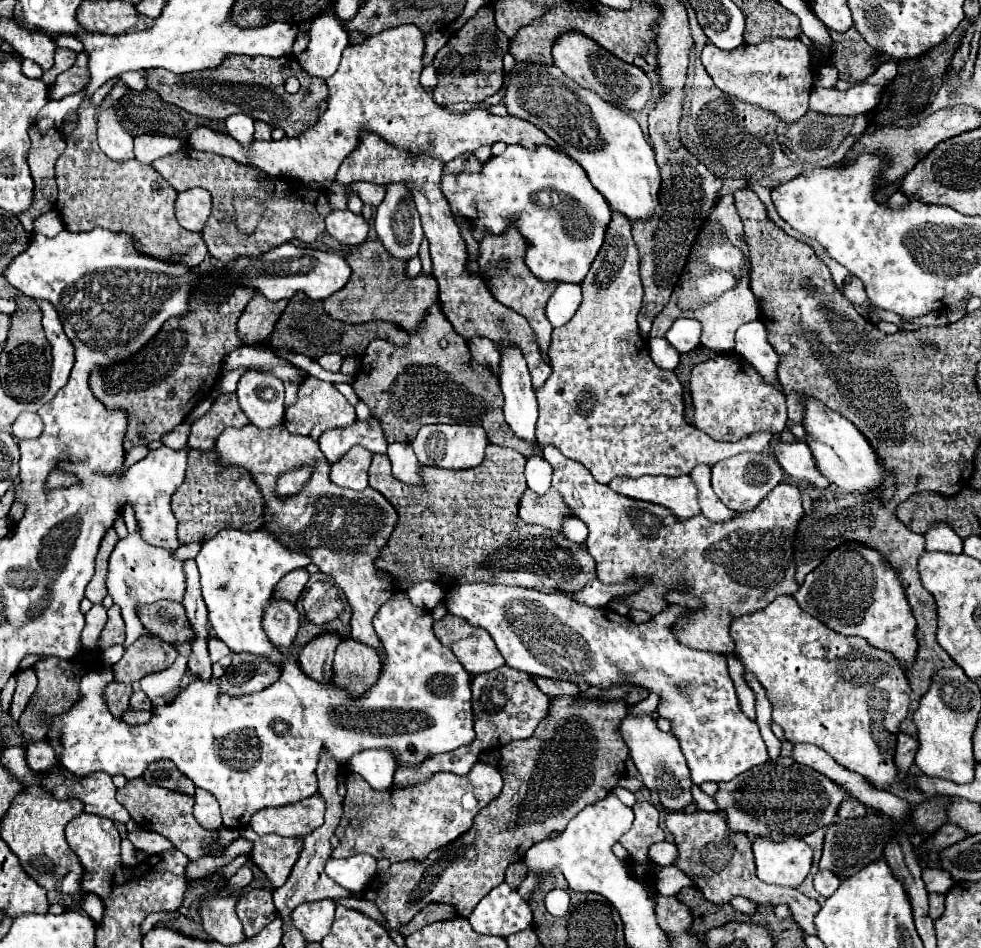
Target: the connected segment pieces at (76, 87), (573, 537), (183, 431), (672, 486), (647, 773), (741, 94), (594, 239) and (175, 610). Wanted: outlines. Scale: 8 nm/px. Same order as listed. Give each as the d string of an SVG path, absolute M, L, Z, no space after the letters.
M82 51L78 53L76 63L68 71L60 73L56 81L48 87L48 99L62 99L70 93L80 91L86 83L88 83L88 57Z
M566 515L562 521L562 535L568 537L568 541L572 543L582 545L588 537L588 527L576 515Z
M180 423L174 431L170 431L162 437L162 443L172 449L184 449L186 441L188 441L188 433L190 433L190 427L186 423Z
M688 475L680 477L614 477L610 483L610 489L616 493L622 493L626 497L636 497L642 501L658 503L676 513L678 519L688 519L700 513L698 499L696 499L696 487Z
M626 715L626 719L620 725L620 733L624 735L624 741L630 749L630 757L634 759L640 779L644 785L648 785L650 791L660 795L660 803L668 811L682 811L692 803L692 779L690 779L690 769L686 765L686 757L678 745L678 739L672 733L662 733L656 727L656 719L652 715L644 717L634 717Z
M768 39L758 45L740 45L740 49L716 49L716 45L708 43L702 49L702 65L706 67L708 75L728 95L752 105L760 105L762 109L774 113L784 123L796 123L808 111L808 95L812 91L812 69L810 69L810 55L808 49L798 39Z
M508 145L506 151L498 157L492 157L480 173L442 175L440 187L452 211L472 221L476 241L482 239L484 231L500 233L508 225L508 221L516 221L518 231L528 241L526 265L542 281L580 283L586 277L592 261L596 259L596 253L604 243L604 233L612 217L608 201L588 181L582 165L578 161L572 161L572 157L568 157L564 151L558 151L550 145L540 145L536 149L528 149L524 145Z
M158 601L152 605L140 605L138 615L148 633L160 637L170 645L190 643L194 639L186 609L178 601Z

